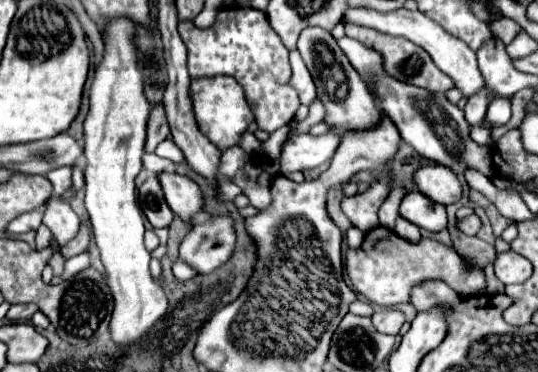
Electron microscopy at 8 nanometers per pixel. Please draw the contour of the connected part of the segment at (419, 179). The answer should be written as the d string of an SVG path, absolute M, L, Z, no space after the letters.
M423 165L413 173L415 189L441 205L451 205L461 197L461 183L451 169L443 165Z

